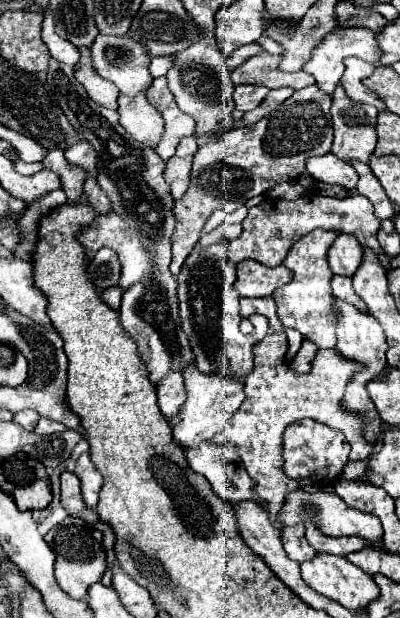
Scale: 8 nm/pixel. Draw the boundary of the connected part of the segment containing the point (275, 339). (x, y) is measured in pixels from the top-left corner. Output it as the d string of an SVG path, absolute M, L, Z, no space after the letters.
M284 332L268 334L260 344L254 346L254 370L244 378L246 382L246 400L238 412L230 418L228 426L214 436L212 442L224 444L226 440L238 446L238 454L246 462L248 474L258 482L254 492L258 502L266 506L266 514L272 522L278 522L278 514L284 506L286 494L300 488L300 484L288 478L282 470L282 436L284 430L300 418L316 418L332 428L338 428L352 446L350 460L366 460L372 454L372 446L366 444L360 422L344 414L340 400L350 376L356 372L356 364L338 356L334 350L318 350L312 370L308 374L296 372L288 360L288 338Z

